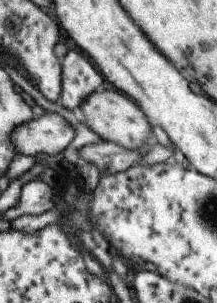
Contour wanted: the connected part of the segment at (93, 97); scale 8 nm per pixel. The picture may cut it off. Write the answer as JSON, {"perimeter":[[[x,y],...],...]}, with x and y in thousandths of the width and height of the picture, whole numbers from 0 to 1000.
{"perimeter":[[[493,290],[493,297],[456,297],[456,304],[419,304],[373,330],[364,360],[392,389],[392,416],[419,436],[456,449],[470,462],[512,462],[521,475],[558,475],[558,488],[576,495],[613,495],[613,488],[650,488],[650,475],[668,475],[668,462],[705,455],[682,409],[682,396],[650,363],[567,310]]]}

